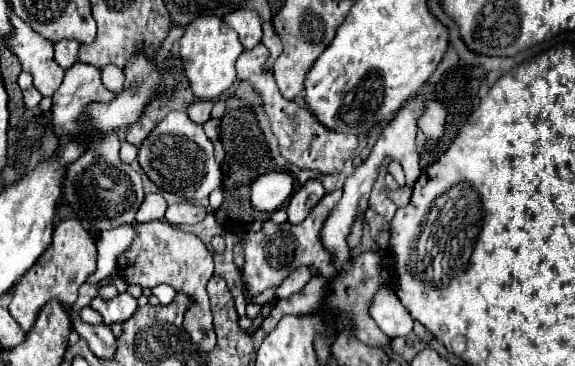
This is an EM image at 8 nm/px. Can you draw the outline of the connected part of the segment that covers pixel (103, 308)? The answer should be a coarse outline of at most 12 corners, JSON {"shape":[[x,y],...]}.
{"shape":[[131,294],[93,298],[103,324],[121,324],[137,310]]}

